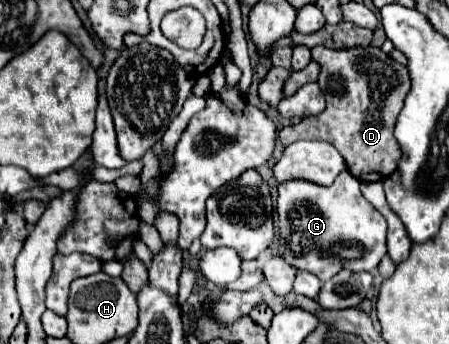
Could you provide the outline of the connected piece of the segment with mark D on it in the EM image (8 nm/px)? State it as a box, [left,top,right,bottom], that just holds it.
[277,45,411,183]

